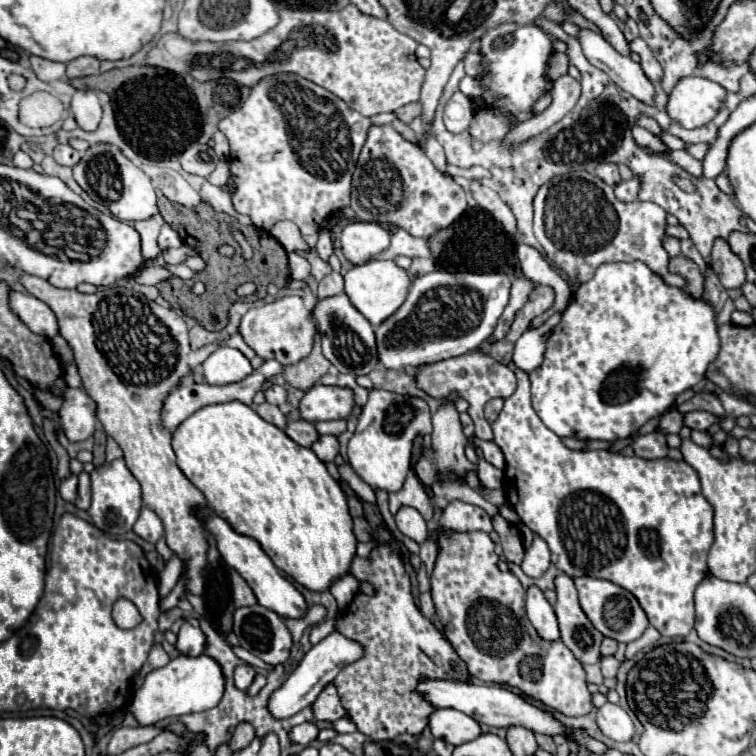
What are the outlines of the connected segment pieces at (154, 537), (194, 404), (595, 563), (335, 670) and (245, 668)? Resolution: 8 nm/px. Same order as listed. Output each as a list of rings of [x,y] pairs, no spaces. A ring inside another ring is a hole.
[[[141,508],[141,514],[133,526],[133,532],[137,536],[141,536],[143,540],[151,542],[151,544],[157,544],[157,540],[163,536],[163,524],[159,522],[159,516],[149,510],[149,508]]]
[[[249,376],[239,382],[223,384],[223,386],[211,386],[207,382],[181,384],[163,402],[163,410],[161,410],[163,428],[173,432],[187,416],[191,416],[195,410],[209,404],[221,404],[221,402],[231,402],[231,400],[253,404],[253,396],[261,388],[263,384],[249,384]]]
[[[517,370],[517,390],[513,392],[513,396],[509,396],[505,400],[501,414],[491,424],[491,430],[493,430],[493,442],[499,446],[499,450],[505,456],[505,482],[503,482],[505,498],[509,500],[513,510],[519,514],[521,522],[549,544],[551,562],[571,578],[593,576],[593,578],[605,578],[605,580],[619,584],[621,588],[629,590],[639,600],[643,612],[649,618],[649,624],[655,626],[661,632],[661,636],[669,636],[669,638],[687,636],[695,624],[693,594],[695,594],[697,584],[707,576],[707,552],[709,552],[713,538],[715,538],[713,536],[713,508],[707,502],[707,498],[701,494],[701,484],[699,484],[697,472],[683,460],[681,462],[669,460],[669,458],[643,460],[639,456],[627,458],[627,456],[623,456],[619,452],[611,452],[611,450],[571,450],[571,448],[567,448],[561,442],[561,438],[555,432],[551,432],[535,414],[535,410],[531,406],[531,394],[529,394],[529,376],[523,370]]]
[[[331,632],[327,638],[323,638],[319,644],[315,644],[305,658],[301,660],[301,664],[291,672],[291,676],[287,678],[287,682],[273,692],[271,700],[269,700],[269,710],[273,712],[275,718],[289,718],[293,714],[297,714],[299,710],[311,706],[315,702],[315,698],[319,696],[319,692],[333,682],[333,678],[339,674],[339,670],[343,670],[343,666],[359,660],[363,656],[363,646],[359,646],[359,642],[345,638],[339,632]]]
[[[241,664],[241,666],[235,668],[233,678],[235,678],[235,688],[247,690],[247,688],[251,686],[253,678],[255,678],[255,670],[253,670],[253,666],[249,666],[249,664]]]

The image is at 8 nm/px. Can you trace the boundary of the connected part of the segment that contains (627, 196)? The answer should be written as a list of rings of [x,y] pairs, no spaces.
[[[633,176],[631,180],[621,180],[619,184],[615,184],[613,190],[615,190],[617,200],[621,200],[621,202],[635,202],[637,194],[639,194],[639,186],[641,186],[639,178]]]

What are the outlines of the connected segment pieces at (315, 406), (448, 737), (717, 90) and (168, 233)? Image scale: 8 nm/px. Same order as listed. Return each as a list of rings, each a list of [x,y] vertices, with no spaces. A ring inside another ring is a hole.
[[[317,384],[309,392],[305,392],[299,410],[303,420],[321,422],[321,420],[347,420],[353,412],[353,406],[355,398],[351,388]]]
[[[435,710],[429,716],[429,728],[435,738],[441,738],[453,746],[475,740],[481,734],[479,724],[467,714],[459,714],[457,710]]]
[[[683,78],[669,94],[667,112],[685,128],[699,128],[711,122],[725,102],[727,90],[707,78]]]
[[[165,224],[165,226],[161,228],[161,234],[159,234],[157,242],[159,242],[159,248],[161,248],[161,250],[165,250],[165,248],[179,248],[179,246],[181,246],[179,234],[177,234],[169,224]]]

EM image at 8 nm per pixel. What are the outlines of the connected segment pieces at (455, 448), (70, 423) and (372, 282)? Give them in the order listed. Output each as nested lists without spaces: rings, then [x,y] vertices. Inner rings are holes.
[[[443,400],[443,404],[439,406],[439,410],[433,414],[433,432],[431,432],[431,438],[433,438],[433,450],[435,452],[431,456],[423,456],[417,462],[417,466],[413,468],[415,474],[417,474],[417,478],[425,486],[431,486],[433,482],[437,482],[439,480],[439,474],[441,474],[441,478],[445,478],[445,474],[449,470],[455,470],[457,474],[465,474],[465,470],[475,470],[477,468],[465,456],[467,438],[463,434],[463,426],[461,426],[461,420],[459,420],[459,412],[457,412],[453,400]]]
[[[69,388],[69,398],[65,396],[65,402],[59,410],[59,420],[71,442],[85,440],[95,432],[97,406],[87,392]]]
[[[369,260],[361,266],[353,266],[345,274],[345,292],[351,298],[353,306],[373,324],[379,326],[387,320],[407,298],[411,286],[411,276],[407,270],[399,268],[393,260]]]

